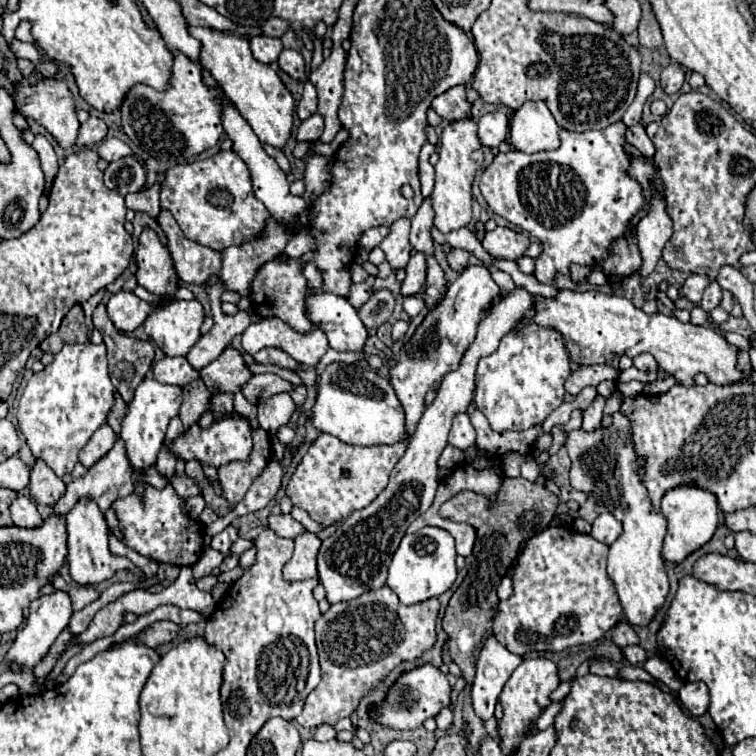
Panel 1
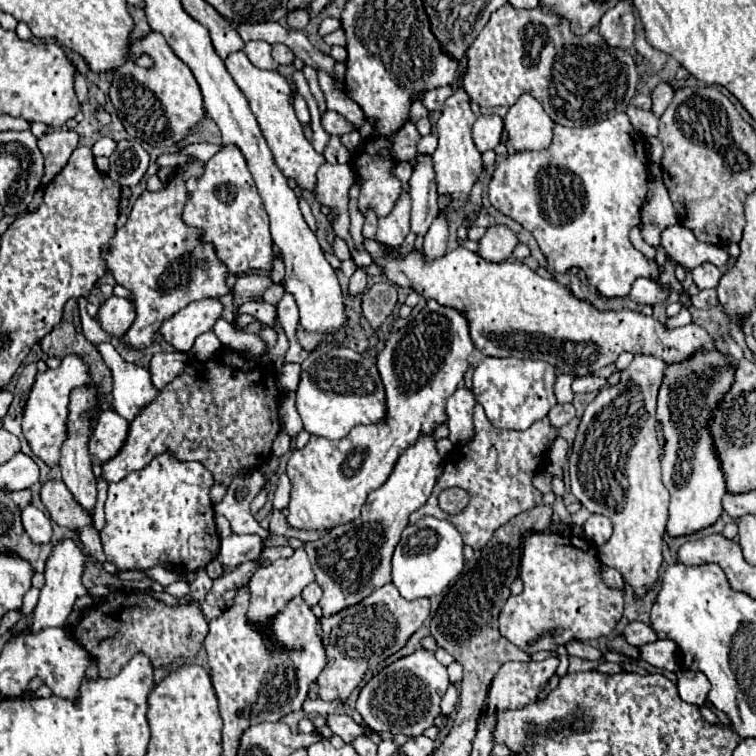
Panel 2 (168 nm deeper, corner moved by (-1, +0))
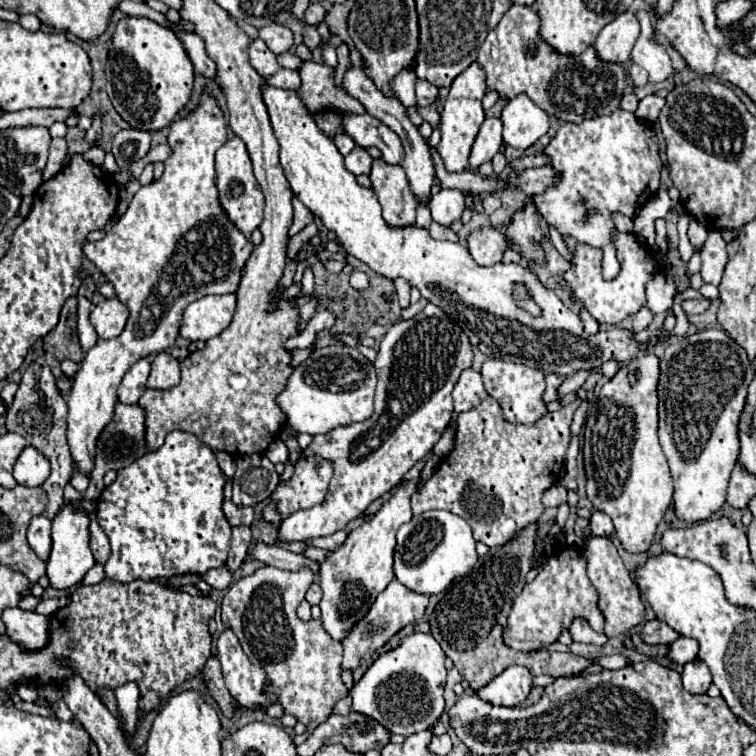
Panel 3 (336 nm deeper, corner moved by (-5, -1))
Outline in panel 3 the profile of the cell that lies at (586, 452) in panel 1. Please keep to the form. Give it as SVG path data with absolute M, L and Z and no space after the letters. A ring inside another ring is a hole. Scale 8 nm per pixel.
M647 352L637 354L601 388L583 434L587 498L595 510L611 516L623 550L633 554L651 548L657 524L673 496L673 480L657 440L657 382L659 358Z

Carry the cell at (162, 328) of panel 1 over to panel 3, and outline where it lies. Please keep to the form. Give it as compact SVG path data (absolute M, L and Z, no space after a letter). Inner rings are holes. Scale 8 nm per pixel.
M235 294L225 296L203 296L189 304L183 312L179 336L195 342L209 340L229 326L235 312Z

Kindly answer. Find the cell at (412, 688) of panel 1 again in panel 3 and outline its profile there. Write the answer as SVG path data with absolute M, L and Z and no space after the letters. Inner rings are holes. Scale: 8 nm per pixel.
M411 634L399 648L379 656L353 686L353 712L369 716L391 734L411 736L435 726L445 714L443 690L447 682L445 654L431 634Z

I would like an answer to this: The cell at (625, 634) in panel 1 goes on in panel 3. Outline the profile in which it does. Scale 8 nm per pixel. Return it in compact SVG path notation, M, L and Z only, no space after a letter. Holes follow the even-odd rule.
M661 620L645 622L645 626L641 630L641 640L645 644L671 644L677 638L679 638L679 634Z

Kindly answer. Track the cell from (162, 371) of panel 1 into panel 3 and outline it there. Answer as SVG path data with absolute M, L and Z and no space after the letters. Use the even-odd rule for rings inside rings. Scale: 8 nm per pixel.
M159 352L155 360L151 362L151 374L147 380L147 388L167 390L177 384L179 384L179 362L171 354Z

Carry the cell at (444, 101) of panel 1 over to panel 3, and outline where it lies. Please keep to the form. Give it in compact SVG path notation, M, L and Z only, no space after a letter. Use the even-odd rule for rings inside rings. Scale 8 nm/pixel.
M417 80L415 92L417 92L417 108L425 108L425 106L435 104L435 100L439 96L439 88L425 82L425 80Z

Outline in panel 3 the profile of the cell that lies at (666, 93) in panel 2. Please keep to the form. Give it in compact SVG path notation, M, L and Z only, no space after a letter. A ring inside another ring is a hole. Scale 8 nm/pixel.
M645 96L641 102L639 102L639 108L635 112L635 116L641 120L641 122L655 122L659 118L659 112L661 108L665 106L665 98L661 96Z

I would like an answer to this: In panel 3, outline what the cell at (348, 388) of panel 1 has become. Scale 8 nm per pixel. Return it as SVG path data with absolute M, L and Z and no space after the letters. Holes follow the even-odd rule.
M327 346L315 350L299 368L293 370L285 392L279 396L287 422L297 432L327 434L339 426L363 422L373 414L373 396L377 388L377 372L357 348Z

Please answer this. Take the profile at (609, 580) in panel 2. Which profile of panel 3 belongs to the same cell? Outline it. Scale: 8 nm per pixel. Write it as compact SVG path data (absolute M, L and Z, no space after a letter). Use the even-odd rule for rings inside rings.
M593 536L585 542L583 556L587 558L587 576L589 576L591 584L599 590L599 608L605 616L605 634L609 638L619 636L619 634L631 630L633 626L637 626L643 620L645 608L643 608L641 596L639 596L639 588L635 586L623 560L619 558L615 544L609 538Z

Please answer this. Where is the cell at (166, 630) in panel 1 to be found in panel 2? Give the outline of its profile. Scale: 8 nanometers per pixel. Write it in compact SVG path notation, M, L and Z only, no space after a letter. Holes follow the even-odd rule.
M113 587L113 591L107 597L103 597L101 603L93 603L85 611L81 611L81 619L75 625L69 625L69 637L77 639L77 643L81 643L81 647L89 651L89 657L97 663L101 677L117 675L117 671L121 671L121 667L125 667L125 663L129 663L129 659L137 653L147 655L149 661L153 663L153 669L167 667L179 657L191 659L199 653L205 635L207 635L207 621L197 601L191 605L169 607L163 601L151 597L147 591L127 591L117 587Z

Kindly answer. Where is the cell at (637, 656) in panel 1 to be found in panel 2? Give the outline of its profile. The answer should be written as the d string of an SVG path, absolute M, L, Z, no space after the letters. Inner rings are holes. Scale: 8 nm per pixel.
M659 639L653 643L647 643L641 647L641 657L651 663L653 667L667 669L667 671L677 671L677 653L679 647L671 639Z

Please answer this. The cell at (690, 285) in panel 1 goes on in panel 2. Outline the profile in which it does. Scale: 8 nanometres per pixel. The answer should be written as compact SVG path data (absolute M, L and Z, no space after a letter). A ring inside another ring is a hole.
M701 263L691 273L693 273L693 281L699 289L713 289L719 285L719 279L721 279L721 271L713 263Z

